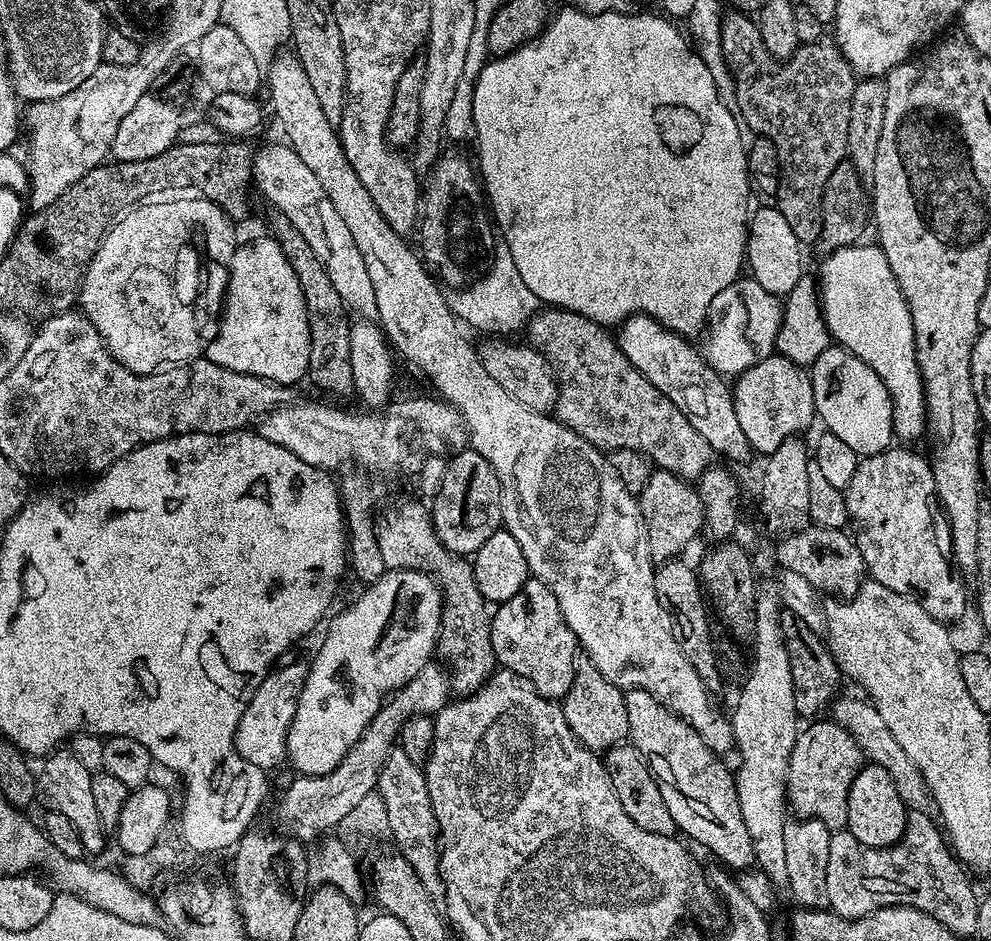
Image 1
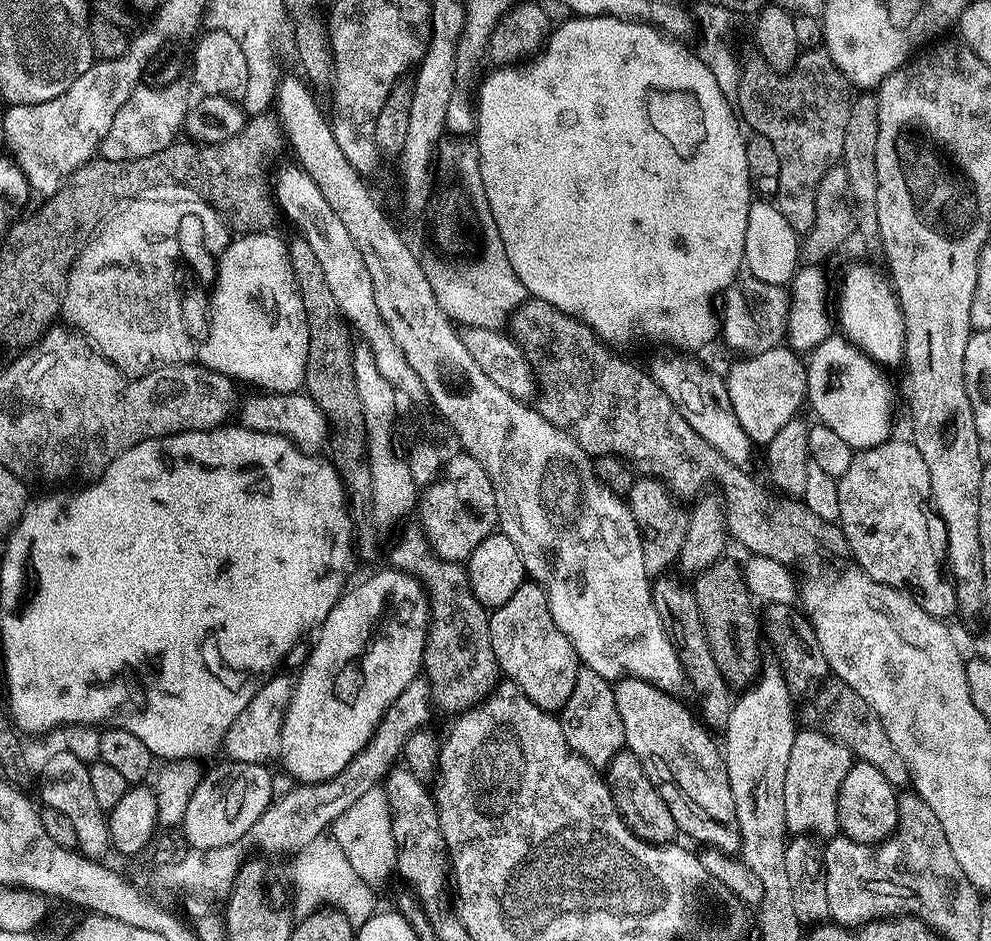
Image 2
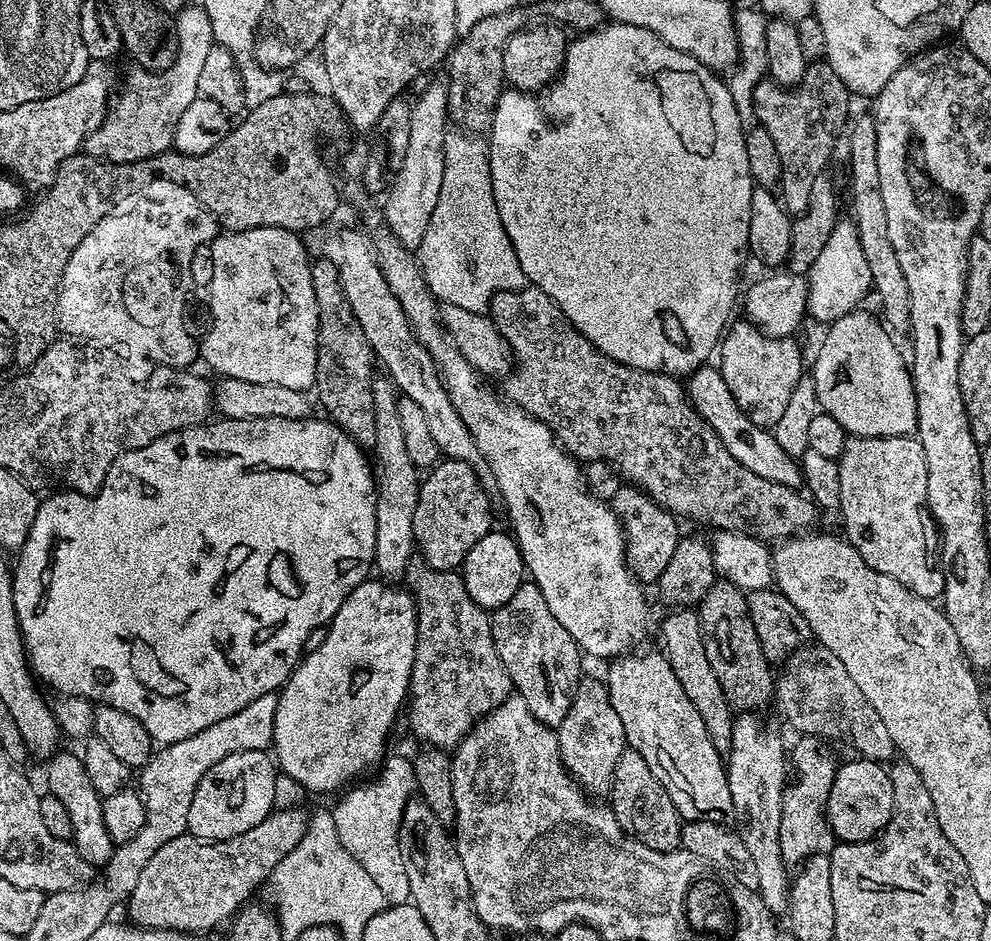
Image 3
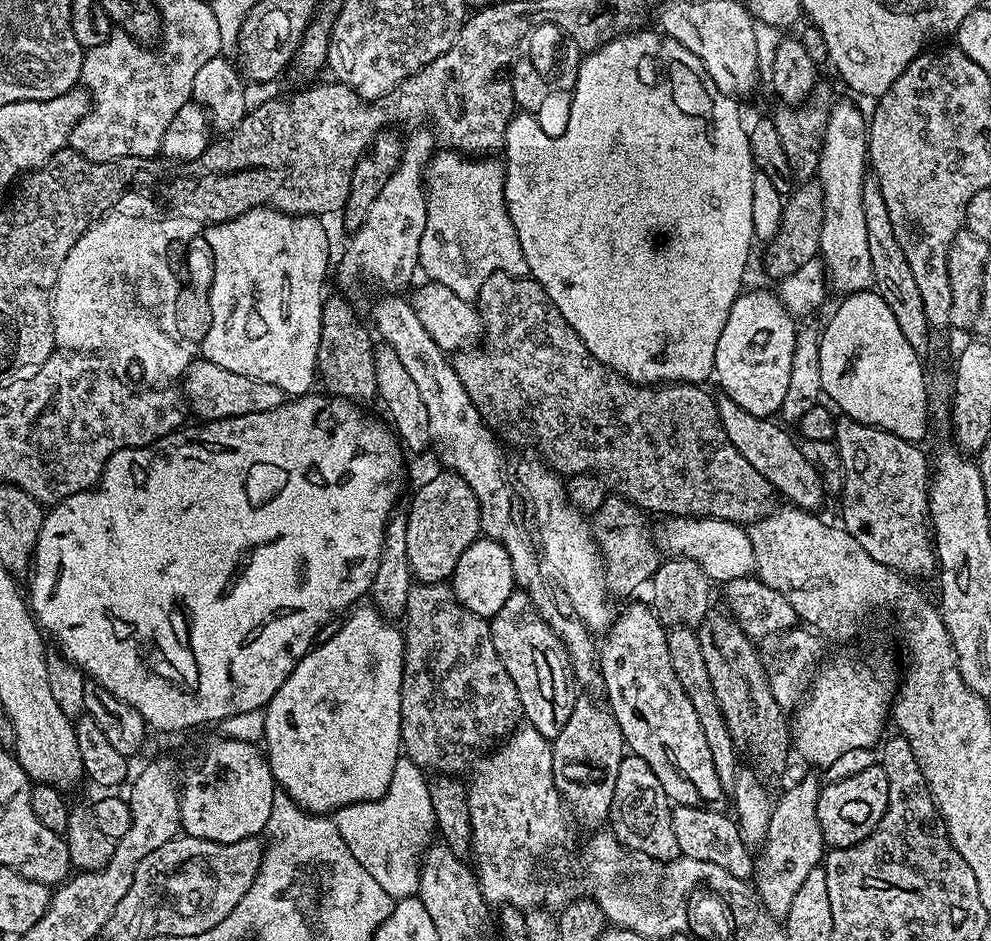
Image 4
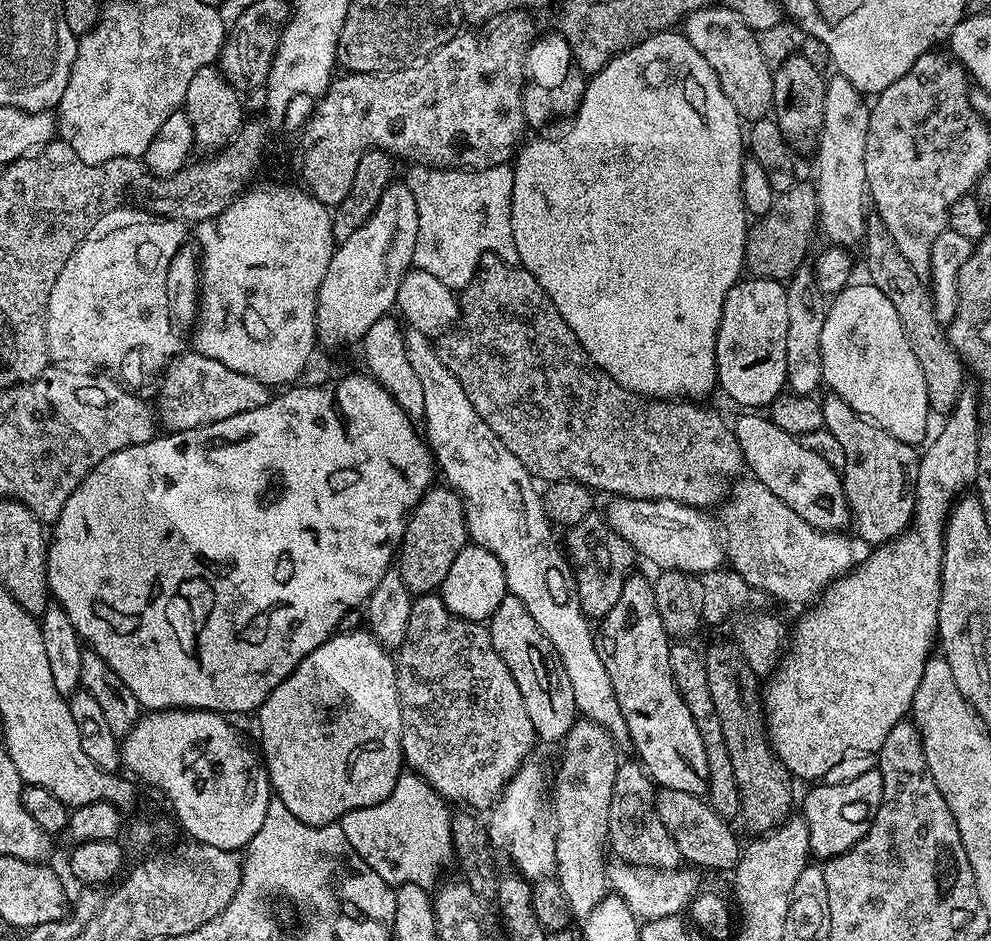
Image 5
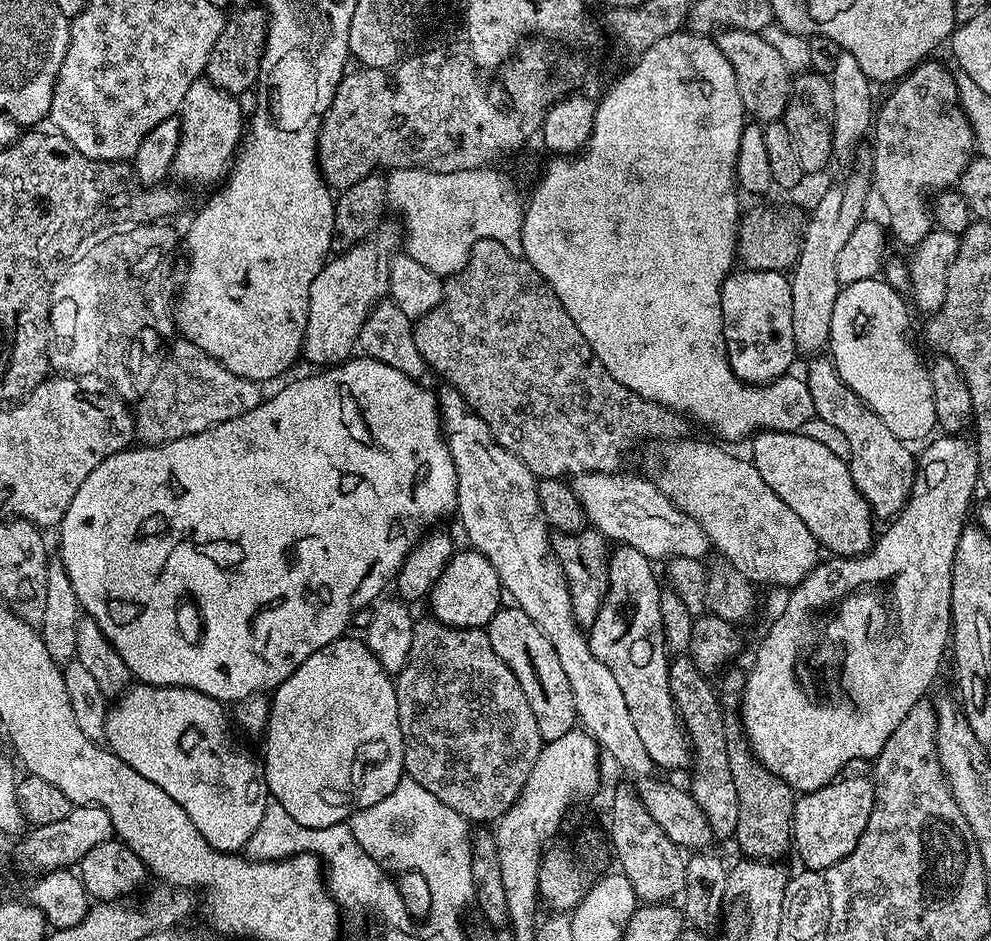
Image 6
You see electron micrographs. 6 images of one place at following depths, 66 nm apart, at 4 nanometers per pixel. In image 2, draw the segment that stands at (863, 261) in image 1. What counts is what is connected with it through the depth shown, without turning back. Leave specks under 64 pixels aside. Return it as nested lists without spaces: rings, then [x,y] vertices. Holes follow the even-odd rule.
[[[854,265],[840,298],[838,324],[844,327],[845,337],[875,359],[900,362],[904,358],[904,315],[900,312],[900,301],[896,299],[893,285],[885,277],[884,280],[870,265]]]

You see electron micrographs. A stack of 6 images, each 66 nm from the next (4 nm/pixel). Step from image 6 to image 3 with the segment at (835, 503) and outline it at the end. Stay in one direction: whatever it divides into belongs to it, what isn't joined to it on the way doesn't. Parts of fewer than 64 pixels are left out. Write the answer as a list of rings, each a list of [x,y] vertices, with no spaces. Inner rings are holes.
[[[701,366],[697,368],[687,377],[686,391],[692,405],[696,407],[697,414],[711,426],[714,434],[718,434],[722,446],[726,446],[726,450],[730,450],[730,454],[734,454],[734,458],[738,458],[738,462],[746,466],[746,470],[754,470],[758,478],[766,478],[782,486],[790,486],[795,489],[801,487],[801,465],[797,459],[786,454],[782,446],[778,446],[778,442],[772,437],[769,429],[758,426],[750,422],[750,418],[746,418],[738,402],[734,402],[734,394],[730,394],[730,386],[726,386],[719,367]]]

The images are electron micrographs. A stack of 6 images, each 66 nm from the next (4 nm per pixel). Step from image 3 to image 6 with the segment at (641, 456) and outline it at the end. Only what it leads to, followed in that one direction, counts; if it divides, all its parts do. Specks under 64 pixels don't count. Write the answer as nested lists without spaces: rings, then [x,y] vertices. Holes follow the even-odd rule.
[[[497,240],[478,242],[474,246],[464,269],[454,276],[447,277],[444,296],[438,307],[430,310],[421,320],[415,321],[413,342],[418,348],[418,354],[424,360],[425,365],[431,371],[433,368],[441,376],[441,381],[445,385],[452,387],[462,396],[468,407],[475,412],[478,418],[482,422],[486,422],[486,426],[489,427],[490,434],[493,435],[494,439],[510,454],[514,454],[514,458],[522,461],[532,471],[533,476],[537,478],[545,480],[575,478],[581,476],[583,472],[610,472],[616,474],[623,469],[620,467],[623,466],[628,451],[635,444],[640,444],[643,440],[667,442],[679,440],[689,435],[688,427],[690,427],[690,424],[685,417],[671,412],[670,409],[664,408],[660,404],[643,400],[638,394],[634,394],[629,388],[622,386],[622,382],[614,382],[614,378],[610,378],[610,370],[606,370],[606,366],[602,366],[602,362],[598,362],[594,350],[590,350],[586,338],[582,338],[582,330],[578,330],[578,326],[574,326],[574,318],[570,318],[570,314],[566,314],[562,302],[558,302],[554,290],[545,282],[542,274],[538,274],[538,270],[534,270],[534,266],[530,266],[530,262],[525,260],[523,255],[515,256],[510,254],[510,250],[506,250],[506,246],[502,246],[502,242]]]

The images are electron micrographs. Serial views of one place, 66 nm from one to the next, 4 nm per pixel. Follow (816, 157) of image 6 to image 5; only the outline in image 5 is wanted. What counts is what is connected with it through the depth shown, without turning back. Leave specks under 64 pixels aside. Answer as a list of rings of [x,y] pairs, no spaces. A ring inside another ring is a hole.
[[[799,54],[786,57],[784,65],[775,69],[772,78],[774,119],[797,153],[811,153],[817,147],[820,132],[823,130],[824,103],[827,96],[824,75],[821,69],[810,66],[810,62],[806,62],[806,58]]]

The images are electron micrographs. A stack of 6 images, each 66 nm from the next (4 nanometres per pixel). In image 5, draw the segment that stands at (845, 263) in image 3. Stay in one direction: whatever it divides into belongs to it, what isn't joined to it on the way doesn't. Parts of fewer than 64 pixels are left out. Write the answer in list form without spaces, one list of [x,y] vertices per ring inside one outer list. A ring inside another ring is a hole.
[[[836,74],[833,77],[827,81],[823,130],[820,132],[814,154],[818,174],[817,200],[820,208],[818,222],[821,233],[824,232],[833,245],[850,248],[854,243],[857,245],[867,231],[866,211],[864,212],[867,195],[865,152],[871,109],[867,103],[864,104],[863,93],[845,76]]]

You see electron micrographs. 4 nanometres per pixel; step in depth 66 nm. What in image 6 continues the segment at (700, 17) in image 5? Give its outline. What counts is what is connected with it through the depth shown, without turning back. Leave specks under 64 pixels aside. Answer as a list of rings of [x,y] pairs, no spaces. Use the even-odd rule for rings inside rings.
[[[737,28],[723,29],[715,42],[734,70],[745,113],[756,122],[779,121],[788,105],[793,82],[786,62],[782,62],[782,54],[778,54],[761,33]]]

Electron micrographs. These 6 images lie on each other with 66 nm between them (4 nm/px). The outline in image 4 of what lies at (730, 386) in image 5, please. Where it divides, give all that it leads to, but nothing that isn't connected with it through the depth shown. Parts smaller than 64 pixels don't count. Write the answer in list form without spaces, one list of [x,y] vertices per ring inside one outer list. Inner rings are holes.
[[[741,291],[736,297],[734,306],[730,306],[730,314],[724,320],[722,326],[722,334],[718,334],[718,346],[714,350],[714,380],[720,383],[720,392],[725,396],[729,396],[734,402],[738,402],[738,406],[742,406],[742,410],[746,410],[746,414],[754,414],[755,416],[763,416],[772,418],[779,413],[782,406],[782,398],[786,398],[786,389],[790,382],[790,366],[794,362],[794,342],[796,341],[797,325],[794,323],[793,317],[784,311],[784,306],[780,301],[779,295],[775,291],[772,292],[748,292]]]

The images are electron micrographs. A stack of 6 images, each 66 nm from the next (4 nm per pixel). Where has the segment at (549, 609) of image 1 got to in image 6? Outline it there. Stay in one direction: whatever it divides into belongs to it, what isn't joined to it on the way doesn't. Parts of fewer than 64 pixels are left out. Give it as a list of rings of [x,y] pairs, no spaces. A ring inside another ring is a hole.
[[[515,606],[500,607],[494,618],[490,618],[486,631],[490,646],[494,646],[494,654],[498,654],[514,678],[518,678],[518,686],[522,686],[522,694],[526,694],[530,710],[534,710],[541,741],[562,738],[577,727],[574,690],[570,690],[570,681],[562,671],[562,662],[558,662],[558,654],[554,654],[554,646],[550,646],[546,634],[542,634],[542,630],[538,630],[538,626],[526,618],[522,609]]]

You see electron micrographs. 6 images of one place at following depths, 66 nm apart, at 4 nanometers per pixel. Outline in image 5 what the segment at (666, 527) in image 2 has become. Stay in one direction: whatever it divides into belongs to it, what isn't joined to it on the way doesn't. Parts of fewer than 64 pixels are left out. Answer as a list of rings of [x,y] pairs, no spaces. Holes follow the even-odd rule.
[[[599,514],[587,516],[582,522],[571,525],[565,532],[568,533],[564,540],[562,536],[562,544],[574,569],[576,597],[580,599],[584,615],[589,621],[599,622],[606,614],[610,614],[610,610],[614,610],[614,602],[618,602],[618,597],[622,595],[622,586],[630,575],[628,559],[633,559],[634,556],[632,547]]]

